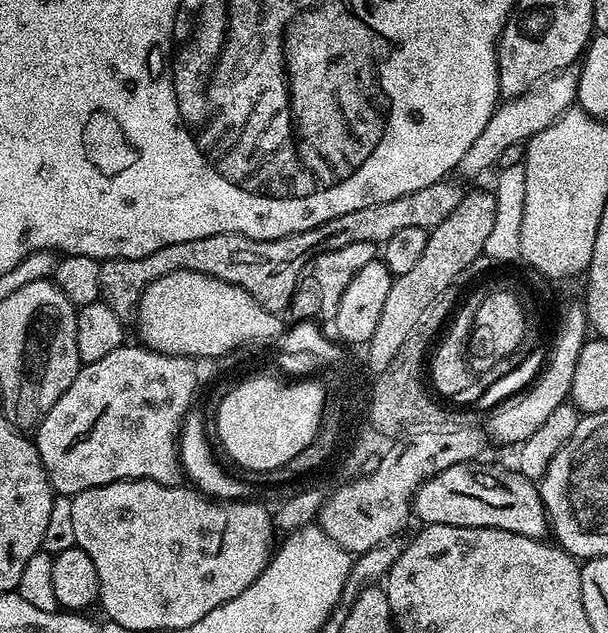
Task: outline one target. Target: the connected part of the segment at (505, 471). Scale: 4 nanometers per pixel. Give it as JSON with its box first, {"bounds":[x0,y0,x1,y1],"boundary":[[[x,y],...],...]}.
{"bounds":[410,461,549,540],"boundary":[[[473,461],[450,465],[434,477],[424,480],[416,490],[410,504],[410,511],[421,520],[421,524],[437,523],[438,525],[458,525],[459,527],[489,527],[518,533],[522,537],[543,540],[549,534],[548,515],[544,512],[539,488],[533,480],[520,474],[519,470],[508,467],[495,467],[485,461]]]}

